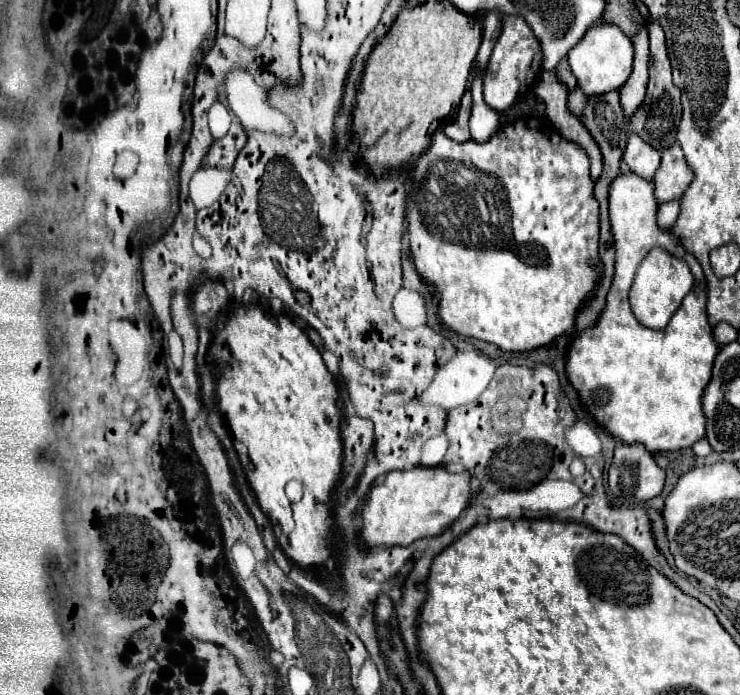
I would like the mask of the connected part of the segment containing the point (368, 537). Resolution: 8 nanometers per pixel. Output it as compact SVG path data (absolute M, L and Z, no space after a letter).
M411 468L403 472L389 472L385 480L373 484L361 512L359 512L359 538L363 546L409 546L419 538L441 534L451 522L455 522L469 506L473 490L469 486L471 476L451 474L443 468Z

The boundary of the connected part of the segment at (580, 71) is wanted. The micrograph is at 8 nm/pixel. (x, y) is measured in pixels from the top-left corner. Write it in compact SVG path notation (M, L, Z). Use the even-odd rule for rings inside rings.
M593 24L581 42L569 50L567 60L571 74L577 78L577 86L587 96L601 96L619 90L627 82L633 68L633 44L619 28L615 28L615 24Z

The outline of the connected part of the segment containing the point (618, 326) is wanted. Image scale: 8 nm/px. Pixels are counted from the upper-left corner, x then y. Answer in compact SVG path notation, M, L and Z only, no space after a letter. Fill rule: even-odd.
M619 174L609 188L609 220L611 234L615 246L615 276L607 294L605 310L599 314L597 322L585 328L567 350L565 376L577 388L579 402L593 414L595 422L605 428L607 434L621 440L623 444L643 444L649 452L675 452L681 448L693 446L699 438L705 436L705 418L701 412L701 394L711 378L711 368L715 354L719 352L717 342L713 340L713 328L707 322L707 292L705 292L705 276L693 254L687 254L671 236L671 232L663 232L657 228L657 202L653 196L653 182L643 180L637 174ZM663 248L669 254L681 254L683 262L689 268L695 268L695 286L683 298L679 310L671 316L669 324L661 330L653 330L643 326L629 306L629 288L633 276L643 262L643 258L653 250Z

